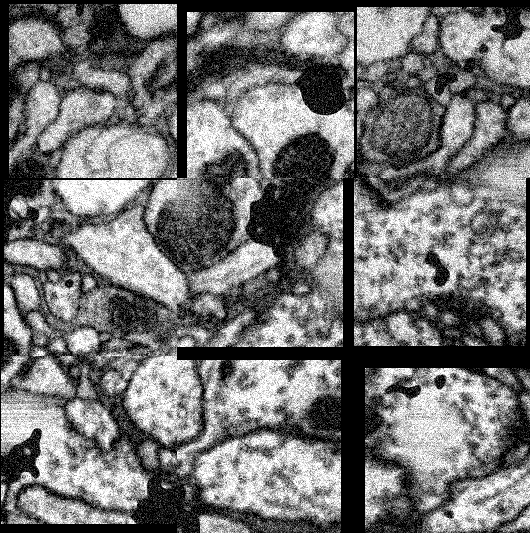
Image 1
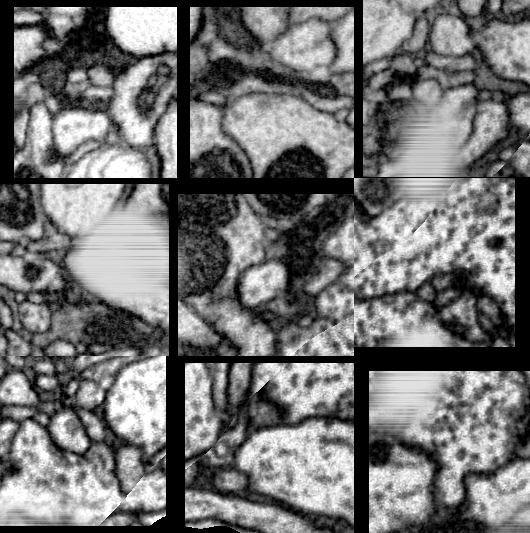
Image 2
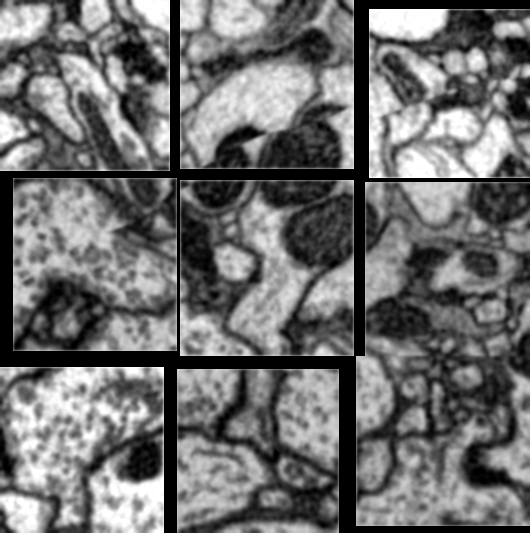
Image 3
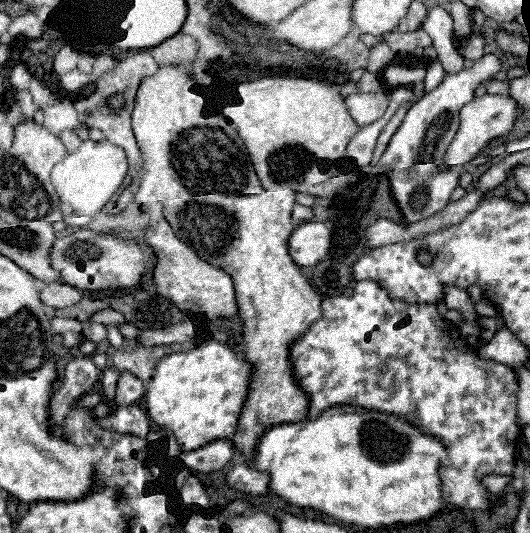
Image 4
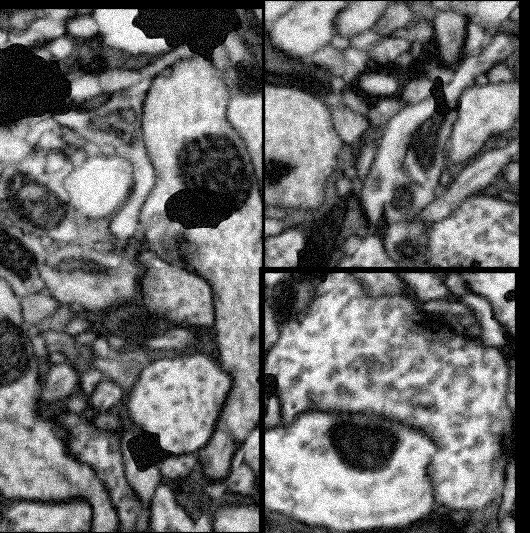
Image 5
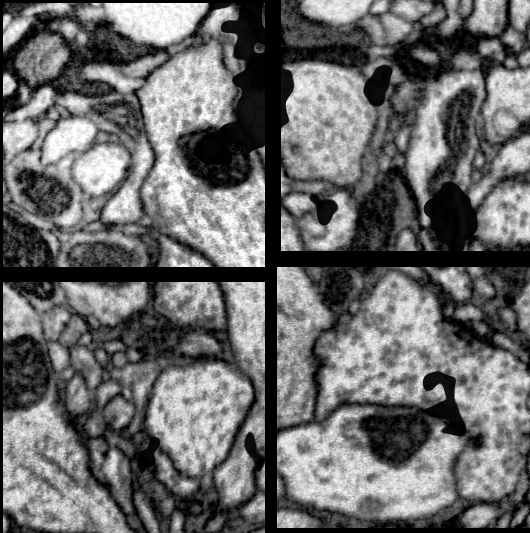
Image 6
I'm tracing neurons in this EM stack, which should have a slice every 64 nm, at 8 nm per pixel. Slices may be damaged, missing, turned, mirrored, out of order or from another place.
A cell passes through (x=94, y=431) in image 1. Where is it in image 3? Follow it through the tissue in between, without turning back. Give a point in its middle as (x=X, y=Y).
(x=441, y=423)

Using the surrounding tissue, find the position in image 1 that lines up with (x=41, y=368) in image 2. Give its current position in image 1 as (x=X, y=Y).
(x=69, y=356)

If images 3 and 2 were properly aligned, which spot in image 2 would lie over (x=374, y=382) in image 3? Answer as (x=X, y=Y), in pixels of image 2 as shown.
(x=129, y=389)

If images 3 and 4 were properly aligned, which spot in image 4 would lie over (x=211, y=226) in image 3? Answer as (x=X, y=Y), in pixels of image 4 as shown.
(x=319, y=206)

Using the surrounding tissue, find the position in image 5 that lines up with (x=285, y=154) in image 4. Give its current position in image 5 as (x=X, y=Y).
(x=276, y=162)

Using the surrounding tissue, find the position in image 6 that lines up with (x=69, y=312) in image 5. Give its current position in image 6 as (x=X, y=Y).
(x=85, y=323)

